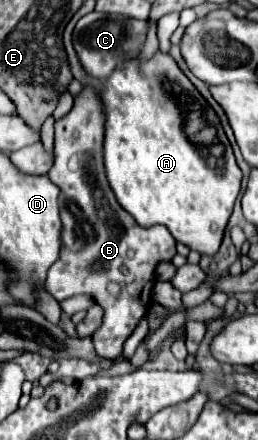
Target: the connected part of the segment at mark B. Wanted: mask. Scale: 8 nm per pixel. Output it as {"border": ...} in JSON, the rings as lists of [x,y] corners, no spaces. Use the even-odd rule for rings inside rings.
{"border":[[[83,88],[83,92],[75,98],[71,112],[63,120],[55,122],[55,164],[49,170],[49,178],[61,188],[59,210],[63,222],[63,248],[59,260],[47,272],[47,292],[59,302],[75,294],[89,294],[97,304],[101,304],[105,310],[103,324],[91,340],[101,358],[115,360],[121,356],[123,342],[131,336],[139,318],[147,312],[155,284],[155,266],[175,256],[175,238],[165,226],[139,226],[135,218],[129,216],[115,200],[103,170],[103,112],[99,112],[99,98],[91,88]],[[111,286],[117,286],[117,292],[113,292]]]}

